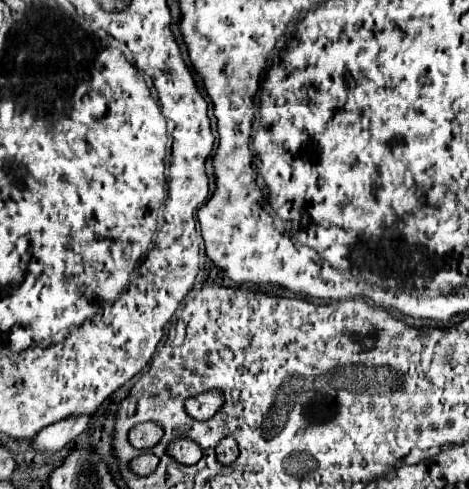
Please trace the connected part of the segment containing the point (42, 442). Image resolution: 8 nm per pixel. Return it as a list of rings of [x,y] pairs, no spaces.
[[[73,415],[73,417],[61,419],[61,421],[45,427],[33,439],[33,447],[37,451],[47,453],[47,455],[55,453],[55,451],[59,451],[63,447],[67,447],[71,441],[75,441],[87,429],[89,417],[91,415]]]

